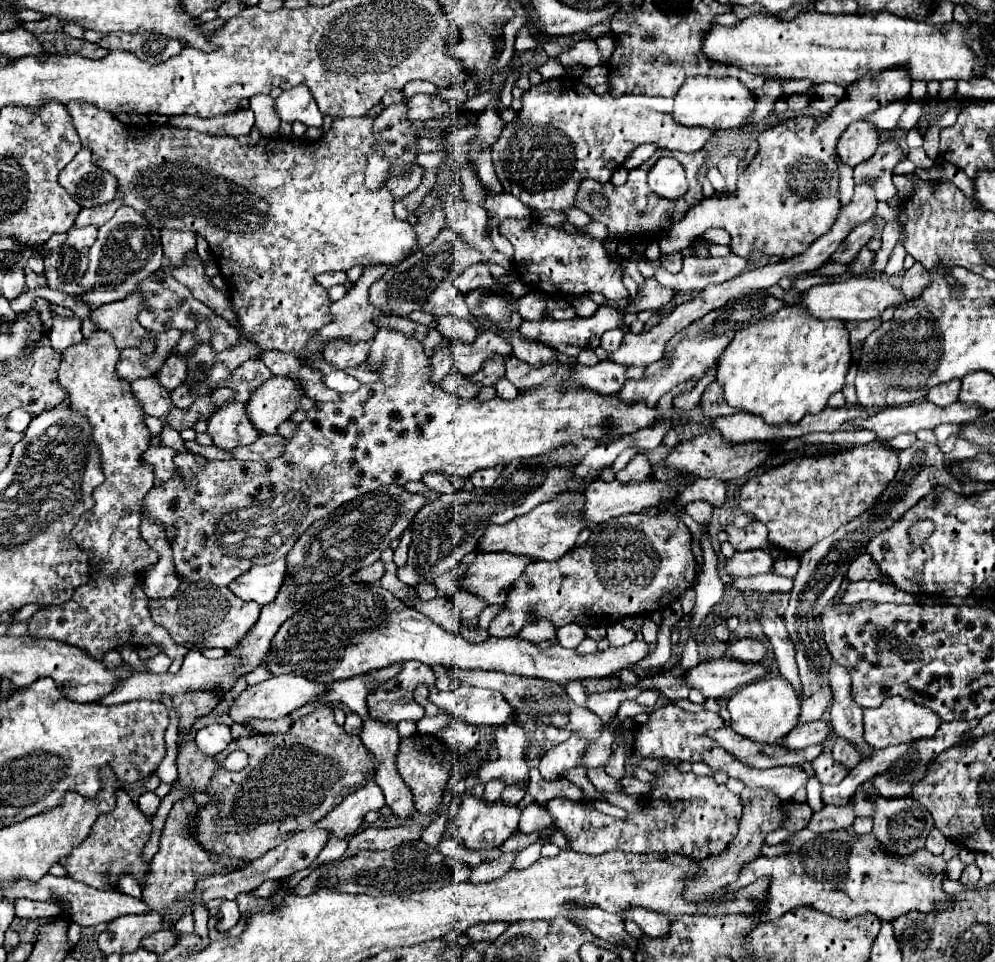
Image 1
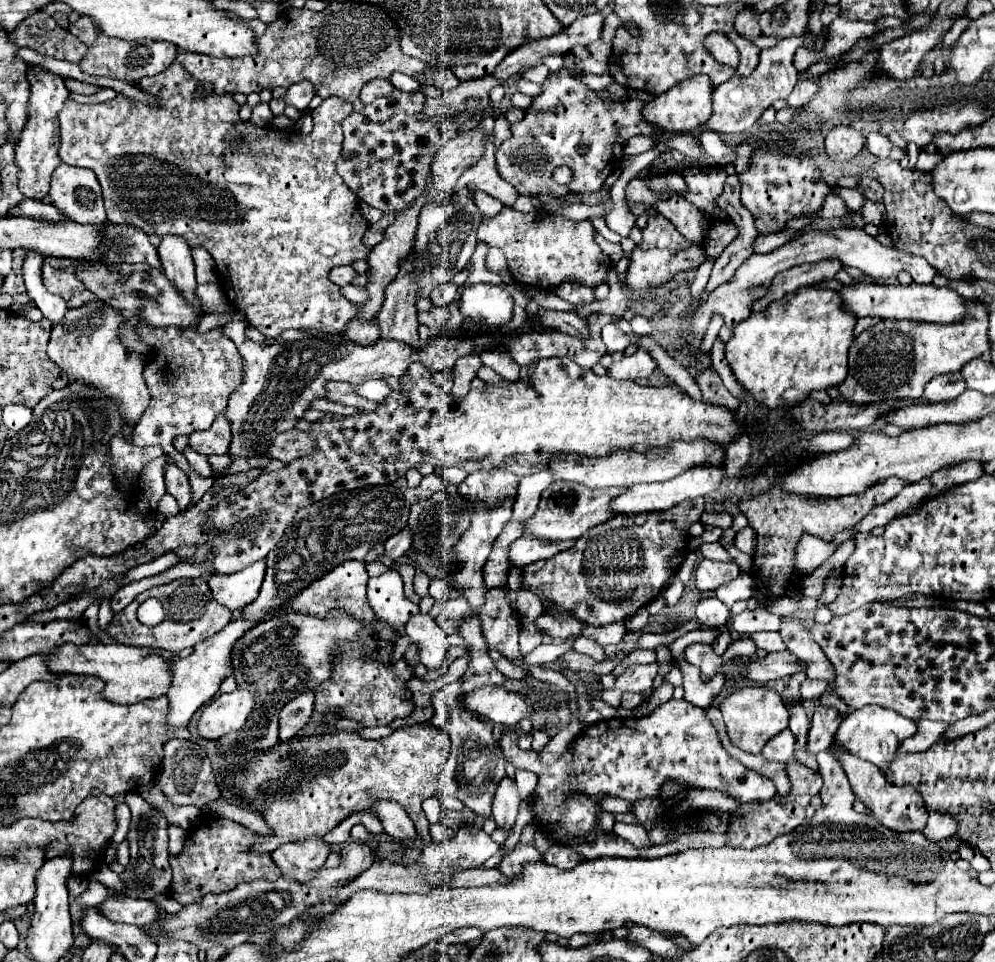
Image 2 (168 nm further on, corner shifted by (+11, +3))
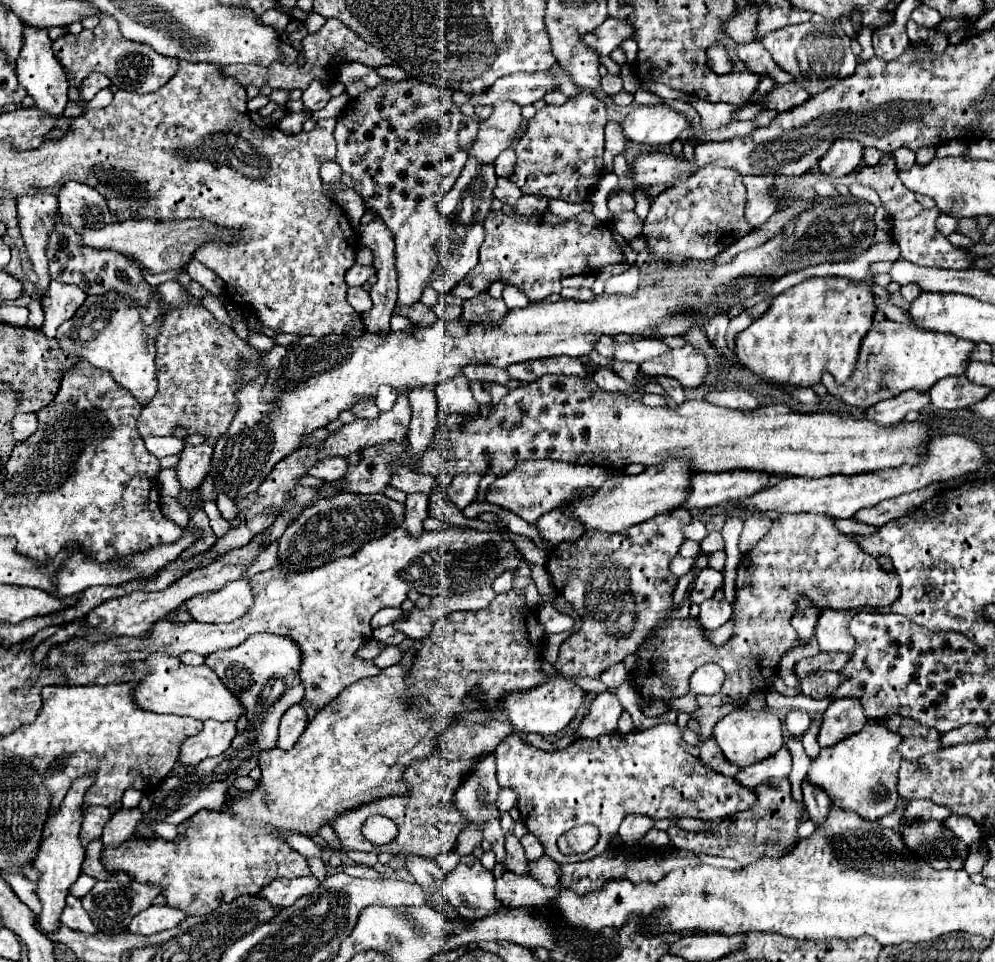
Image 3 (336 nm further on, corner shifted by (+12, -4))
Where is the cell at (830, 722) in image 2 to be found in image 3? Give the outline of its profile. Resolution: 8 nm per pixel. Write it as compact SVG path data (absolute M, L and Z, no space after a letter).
M854 698L836 700L828 706L824 712L820 732L818 732L818 744L820 748L830 748L836 742L844 740L850 734L856 734L862 730L868 718L864 718L860 702Z

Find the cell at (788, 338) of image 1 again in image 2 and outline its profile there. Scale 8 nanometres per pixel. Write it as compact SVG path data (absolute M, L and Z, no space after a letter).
M799 287L783 299L773 301L765 311L753 313L749 319L733 327L733 337L725 347L725 357L745 391L767 407L799 405L811 391L839 385L847 377L847 355L855 339L853 329L857 315L843 309L843 299L837 291L823 287Z

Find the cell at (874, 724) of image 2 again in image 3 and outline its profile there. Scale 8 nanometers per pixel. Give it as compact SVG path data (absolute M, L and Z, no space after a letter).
M868 720L858 734L852 734L830 748L822 748L818 758L810 764L808 780L822 786L830 800L844 810L852 810L866 820L886 816L898 806L896 774L900 756L896 756L896 744L900 744L900 736L888 732L884 724Z

